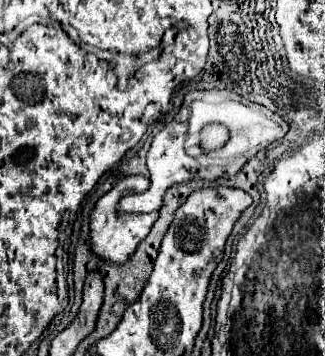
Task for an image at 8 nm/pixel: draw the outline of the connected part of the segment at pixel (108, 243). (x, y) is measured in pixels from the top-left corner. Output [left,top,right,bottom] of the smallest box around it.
[91,175,159,263]

